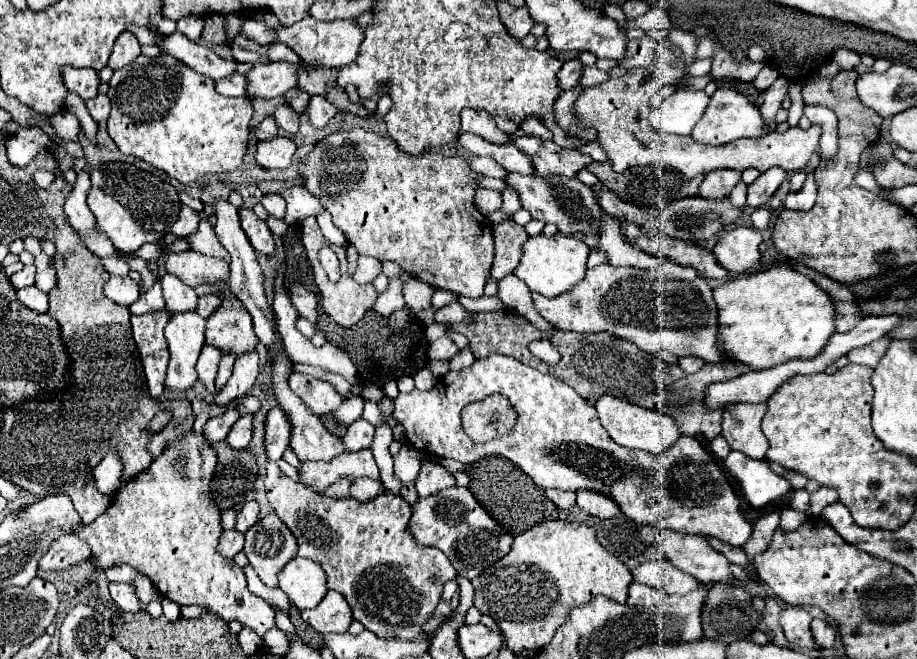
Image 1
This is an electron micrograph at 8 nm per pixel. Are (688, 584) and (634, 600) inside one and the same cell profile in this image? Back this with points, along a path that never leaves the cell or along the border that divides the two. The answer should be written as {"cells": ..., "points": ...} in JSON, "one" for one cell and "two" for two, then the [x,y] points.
{"cells":"two","points":[[633,580],[637,581],[638,583],[643,583],[644,585],[649,585],[650,587],[655,587],[657,590],[663,591],[665,594]]}

